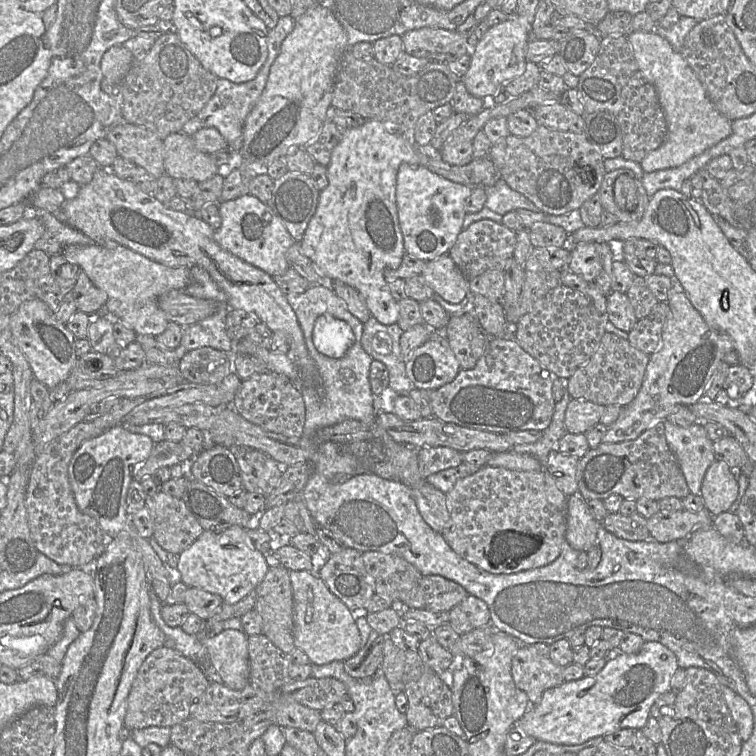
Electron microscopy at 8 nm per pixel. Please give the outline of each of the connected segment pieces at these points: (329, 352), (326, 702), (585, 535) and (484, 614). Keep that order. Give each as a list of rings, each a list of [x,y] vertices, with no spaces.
[[[326,314],[316,319],[313,343],[321,354],[334,359],[341,358],[353,342],[353,332],[343,320]]]
[[[334,678],[293,680],[282,687],[282,692],[296,702],[321,713],[325,708],[340,703],[347,694],[346,686]]]
[[[579,494],[568,496],[565,540],[570,546],[581,552],[597,546],[598,526],[599,522],[592,516],[586,500]]]
[[[470,594],[449,611],[449,616],[451,626],[460,635],[491,625],[491,615],[487,604]]]

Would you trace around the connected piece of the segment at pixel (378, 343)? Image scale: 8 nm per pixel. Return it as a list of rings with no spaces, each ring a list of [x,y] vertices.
[[[370,316],[364,323],[362,335],[363,349],[375,360],[382,362],[389,373],[389,387],[398,394],[410,392],[414,386],[406,373],[406,362],[401,354],[400,326],[381,324]]]

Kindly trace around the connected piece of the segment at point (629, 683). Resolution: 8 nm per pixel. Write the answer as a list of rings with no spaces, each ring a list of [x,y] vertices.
[[[645,642],[636,654],[615,652],[595,676],[546,690],[540,703],[531,706],[517,723],[537,741],[561,745],[582,744],[623,728],[640,730],[655,701],[671,691],[671,680],[678,668],[676,655],[659,642]]]

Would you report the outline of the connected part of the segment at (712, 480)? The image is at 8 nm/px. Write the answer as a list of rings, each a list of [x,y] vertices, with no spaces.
[[[715,460],[707,469],[701,485],[705,508],[715,517],[729,511],[739,491],[737,474],[725,462]]]

